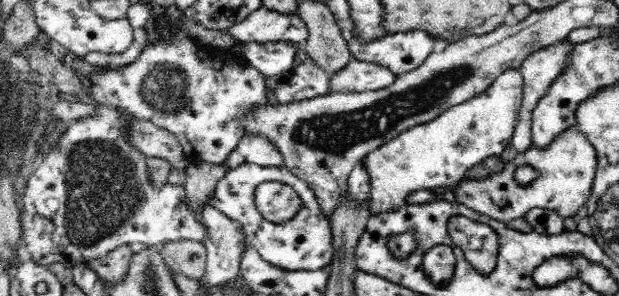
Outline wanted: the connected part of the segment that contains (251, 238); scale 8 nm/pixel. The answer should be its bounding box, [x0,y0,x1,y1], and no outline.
[206,163,333,271]

